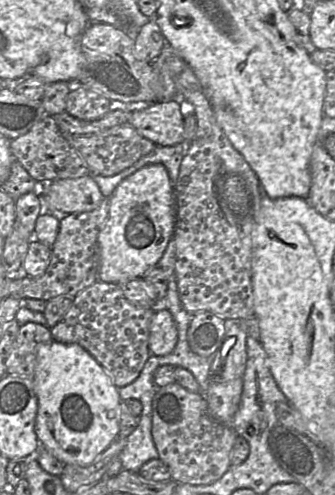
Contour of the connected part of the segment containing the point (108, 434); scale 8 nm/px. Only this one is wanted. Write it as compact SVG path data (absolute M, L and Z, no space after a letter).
M51 340L40 346L32 382L38 402L35 433L41 446L64 465L88 466L118 438L122 402L119 388L79 344Z

